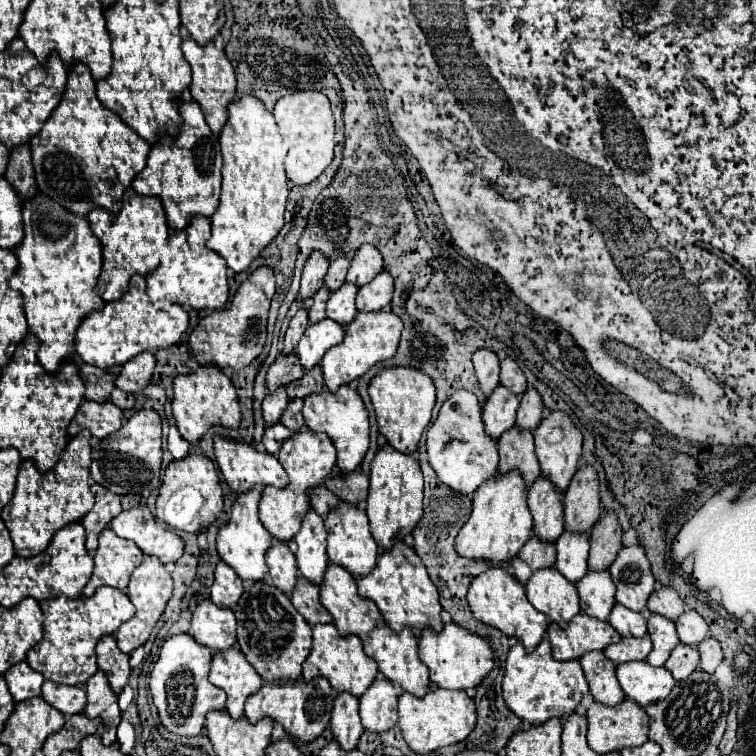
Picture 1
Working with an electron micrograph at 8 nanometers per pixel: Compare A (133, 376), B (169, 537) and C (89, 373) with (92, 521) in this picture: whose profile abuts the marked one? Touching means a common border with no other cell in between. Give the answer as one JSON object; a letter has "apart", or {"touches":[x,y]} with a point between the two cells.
{"A":"apart","B":{"touches":[114,517]},"C":"apart"}

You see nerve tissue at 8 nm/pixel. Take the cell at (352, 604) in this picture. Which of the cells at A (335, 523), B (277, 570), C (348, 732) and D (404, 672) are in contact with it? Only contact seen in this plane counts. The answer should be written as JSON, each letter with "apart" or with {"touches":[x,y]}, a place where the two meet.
{"A":{"touches":[344,568]},"B":"apart","C":"apart","D":{"touches":[370,630]}}

